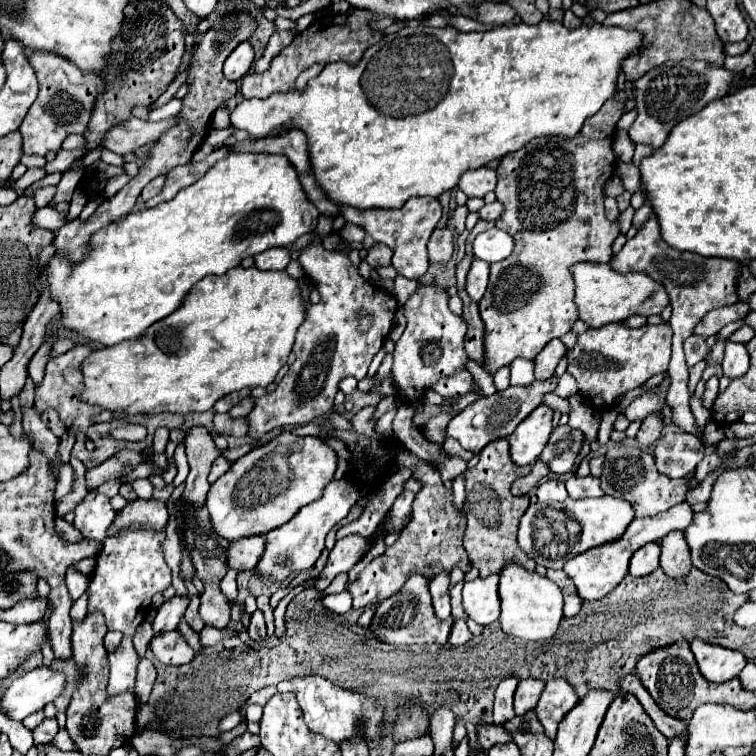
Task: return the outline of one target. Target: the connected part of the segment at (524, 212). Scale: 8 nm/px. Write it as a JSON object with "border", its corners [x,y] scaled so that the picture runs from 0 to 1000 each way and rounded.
{"border":[[[813,122],[795,140],[790,151],[774,159],[771,169],[758,183],[742,183],[742,180],[708,183],[700,190],[694,190],[689,198],[663,209],[657,220],[660,243],[655,249],[655,257],[657,265],[665,270],[665,280],[655,291],[655,299],[679,312],[681,328],[673,341],[649,349],[647,378],[634,402],[634,415],[642,429],[639,487],[649,497],[660,487],[673,484],[681,474],[705,476],[726,450],[753,439],[755,429],[763,423],[763,407],[758,399],[761,384],[753,360],[755,349],[806,347],[806,341],[811,337],[808,325],[819,310],[819,296],[808,296],[800,288],[798,251],[799,243],[813,222],[808,188],[811,188],[813,167],[824,151],[827,151],[827,138],[816,132],[816,122]]]}

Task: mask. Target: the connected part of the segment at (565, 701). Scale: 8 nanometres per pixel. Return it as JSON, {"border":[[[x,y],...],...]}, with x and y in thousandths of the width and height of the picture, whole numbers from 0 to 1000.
{"border":[[[726,899],[721,905],[721,913],[713,923],[713,931],[708,937],[713,955],[718,958],[721,974],[734,979],[739,955],[750,947],[750,942],[766,929],[761,921],[761,913],[755,905],[747,905],[747,899]]]}

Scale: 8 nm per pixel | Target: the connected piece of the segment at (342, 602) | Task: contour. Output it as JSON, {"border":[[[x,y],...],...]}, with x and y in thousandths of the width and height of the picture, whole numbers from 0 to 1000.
{"border":[[[460,782],[433,787],[427,792],[427,799],[438,808],[455,813],[466,804],[466,788]]]}

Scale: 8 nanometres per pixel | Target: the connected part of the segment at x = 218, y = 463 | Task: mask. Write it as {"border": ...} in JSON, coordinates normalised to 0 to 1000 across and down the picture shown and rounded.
{"border":[[[294,603],[286,606],[279,616],[275,630],[275,638],[282,640],[290,631],[292,631],[304,619],[306,614]]]}

